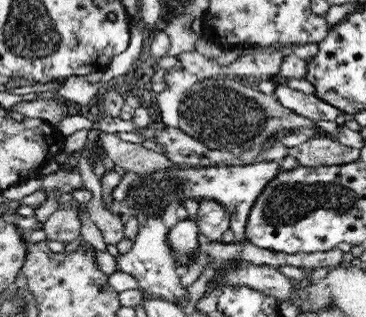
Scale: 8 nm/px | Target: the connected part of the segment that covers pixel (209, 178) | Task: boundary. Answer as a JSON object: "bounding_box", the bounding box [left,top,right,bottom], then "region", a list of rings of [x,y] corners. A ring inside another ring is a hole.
{"bounding_box":[107,160,282,243],"region":[[[272,160],[266,162],[252,162],[250,165],[240,166],[172,166],[154,174],[144,174],[142,177],[128,177],[127,182],[120,180],[112,191],[112,201],[107,207],[117,216],[134,217],[145,221],[157,216],[167,209],[171,201],[183,205],[189,199],[202,202],[210,200],[220,202],[226,211],[229,211],[230,228],[234,233],[234,243],[247,243],[246,227],[247,219],[255,206],[256,199],[263,194],[264,188],[275,178],[282,168],[281,161]]]}

